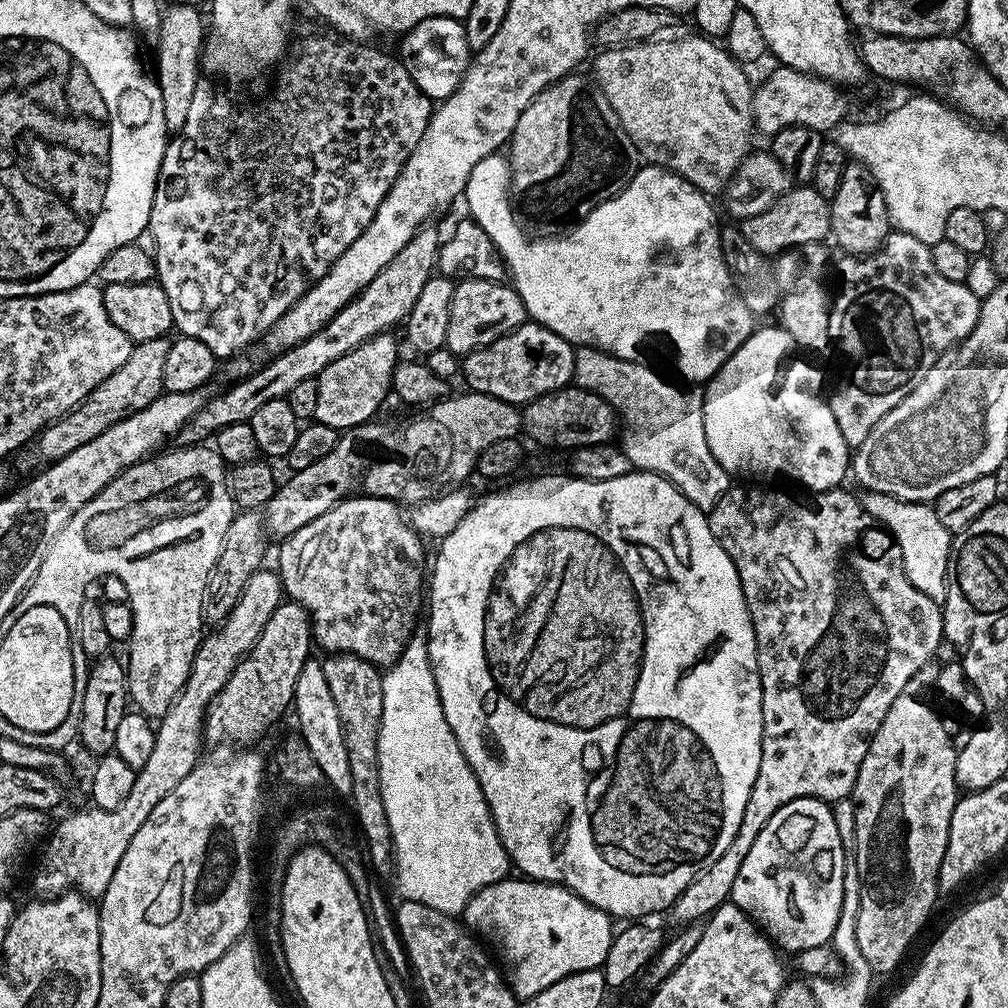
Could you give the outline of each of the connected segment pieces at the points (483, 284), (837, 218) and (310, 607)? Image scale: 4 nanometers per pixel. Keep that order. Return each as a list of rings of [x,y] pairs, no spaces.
[[[469,278],[456,284],[450,298],[450,322],[446,326],[446,347],[458,358],[470,355],[476,348],[485,348],[490,342],[513,332],[529,319],[522,298],[511,283],[498,280]]]
[[[845,163],[842,186],[838,186],[838,194],[834,194],[830,203],[832,205],[830,236],[831,239],[836,239],[841,253],[850,256],[868,256],[872,252],[877,252],[884,245],[884,240],[890,231],[886,198],[882,198],[882,190],[874,174],[870,174],[870,170],[866,170],[864,164]]]
[[[367,494],[349,495],[347,498],[335,504],[326,514],[322,514],[318,518],[314,518],[314,522],[310,522],[306,526],[302,526],[302,530],[298,530],[294,534],[282,541],[280,548],[280,568],[278,567],[278,575],[289,601],[301,604],[307,612],[308,617],[312,619],[312,639],[317,645],[320,644],[328,654],[345,652],[346,654],[354,654],[358,658],[362,658],[366,662],[375,664],[381,670],[388,670],[395,664],[396,659],[402,654],[402,650],[408,645],[408,639],[413,635],[416,624],[416,611],[421,611],[422,596],[420,600],[420,587],[426,584],[426,564],[424,568],[424,544],[419,532],[412,527],[411,523],[400,513],[401,505],[397,501],[389,500],[386,497],[374,497]]]

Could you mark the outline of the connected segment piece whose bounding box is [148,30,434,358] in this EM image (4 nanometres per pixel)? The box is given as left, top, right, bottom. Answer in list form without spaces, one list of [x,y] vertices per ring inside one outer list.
[[[335,30],[323,31],[308,32],[297,42],[292,57],[283,61],[284,69],[276,76],[276,89],[273,90],[272,97],[257,108],[240,112],[238,105],[219,96],[208,82],[201,83],[194,90],[184,131],[169,139],[166,154],[162,158],[154,190],[154,206],[150,206],[148,223],[156,261],[156,280],[164,287],[164,293],[170,302],[175,331],[182,336],[198,338],[198,342],[206,342],[206,346],[210,346],[217,358],[232,356],[251,340],[258,339],[263,332],[265,335],[315,281],[327,274],[328,265],[348,249],[350,242],[354,242],[354,238],[364,232],[364,228],[374,218],[382,198],[386,198],[390,186],[398,178],[406,158],[412,153],[414,146],[418,146],[434,111],[434,100],[415,85],[406,66],[395,55],[387,56],[382,49],[371,48],[371,43],[341,36]]]

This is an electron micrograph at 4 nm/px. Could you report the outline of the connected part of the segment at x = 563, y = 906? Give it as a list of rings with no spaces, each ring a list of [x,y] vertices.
[[[505,878],[497,884],[479,888],[468,900],[462,920],[481,941],[489,945],[492,943],[496,947],[495,955],[500,955],[508,963],[506,979],[516,997],[521,1001],[529,1000],[531,996],[538,994],[538,990],[546,990],[546,986],[570,974],[603,965],[613,937],[613,917],[601,908],[587,904],[581,896],[575,896],[570,889],[560,884],[546,884],[543,880],[531,878],[512,879]]]

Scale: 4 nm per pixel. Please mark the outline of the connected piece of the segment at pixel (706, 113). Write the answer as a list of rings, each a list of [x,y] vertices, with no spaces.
[[[703,34],[695,35],[684,36],[677,44],[645,42],[609,47],[601,51],[604,53],[596,60],[594,80],[645,161],[677,172],[705,194],[720,194],[728,187],[736,167],[753,147],[754,84],[748,81],[747,74],[743,72],[745,69],[719,43]]]

